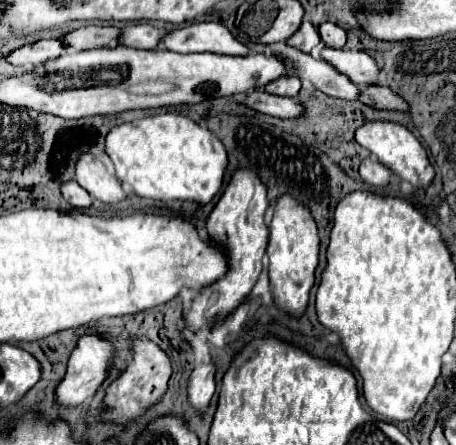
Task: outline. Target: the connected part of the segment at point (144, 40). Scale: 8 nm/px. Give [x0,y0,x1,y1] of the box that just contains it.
[117,23,165,49]

